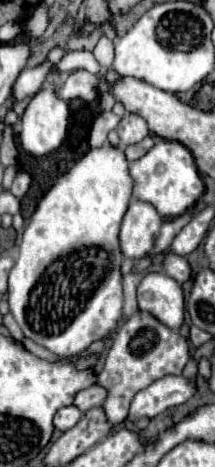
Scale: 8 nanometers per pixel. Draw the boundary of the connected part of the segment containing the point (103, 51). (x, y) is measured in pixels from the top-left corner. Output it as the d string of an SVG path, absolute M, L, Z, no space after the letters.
M103 35L93 49L93 55L103 65L103 69L109 69L113 65L113 41Z

